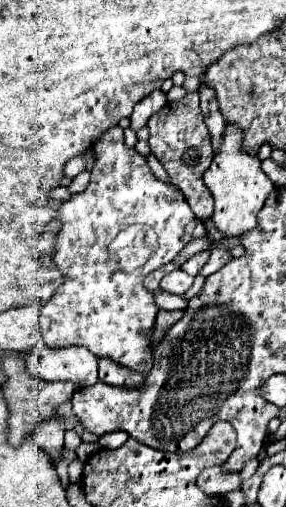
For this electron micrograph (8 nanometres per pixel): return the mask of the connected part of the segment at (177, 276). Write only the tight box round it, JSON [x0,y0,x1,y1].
[160,269,194,295]

